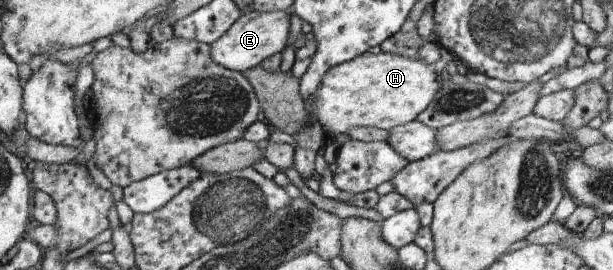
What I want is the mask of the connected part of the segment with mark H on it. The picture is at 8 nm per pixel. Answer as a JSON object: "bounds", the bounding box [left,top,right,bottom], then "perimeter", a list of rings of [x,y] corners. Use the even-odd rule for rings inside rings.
{"bounds":[308,52,446,138],"perimeter":[[[367,52],[333,68],[308,107],[312,118],[321,122],[328,138],[357,126],[376,126],[390,131],[395,126],[416,121],[446,85],[446,81],[441,84],[437,80],[433,64],[401,54]]]}

